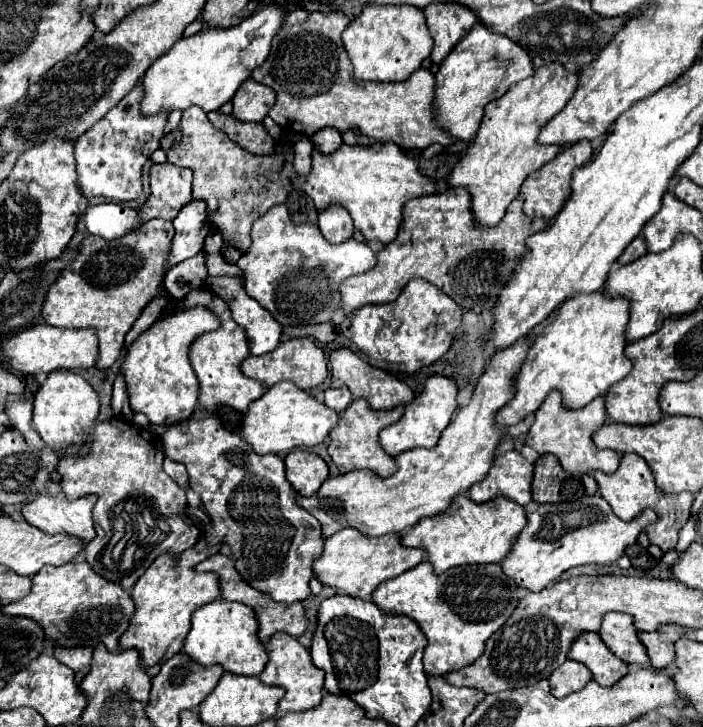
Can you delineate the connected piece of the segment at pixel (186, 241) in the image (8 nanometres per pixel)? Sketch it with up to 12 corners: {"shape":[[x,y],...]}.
{"shape":[[192,200],[174,218],[172,268],[202,250],[210,232],[204,200]]}

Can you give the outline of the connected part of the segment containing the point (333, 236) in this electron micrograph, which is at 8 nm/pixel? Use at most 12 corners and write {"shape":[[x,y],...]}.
{"shape":[[340,204],[318,212],[326,240],[340,244],[352,236],[352,218]]}

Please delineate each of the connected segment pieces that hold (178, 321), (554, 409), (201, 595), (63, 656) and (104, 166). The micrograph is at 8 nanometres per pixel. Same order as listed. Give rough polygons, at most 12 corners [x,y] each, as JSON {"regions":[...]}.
{"regions":[[[194,306],[160,318],[122,364],[132,410],[152,424],[190,418],[188,358],[220,318]],[[550,392],[526,444],[568,472],[614,472],[620,454],[592,434],[608,424],[604,396],[584,408]],[[222,544],[162,552],[132,588],[120,648],[150,676],[182,650],[190,616],[220,598],[194,566]],[[54,648],[74,670],[76,682],[90,672],[92,648]],[[138,82],[76,140],[86,198],[134,200],[168,112]]]}

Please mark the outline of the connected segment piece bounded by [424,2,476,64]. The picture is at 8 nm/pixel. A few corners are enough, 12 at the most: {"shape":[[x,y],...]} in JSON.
{"shape":[[428,4],[440,64],[470,32],[476,16],[462,4]]}

